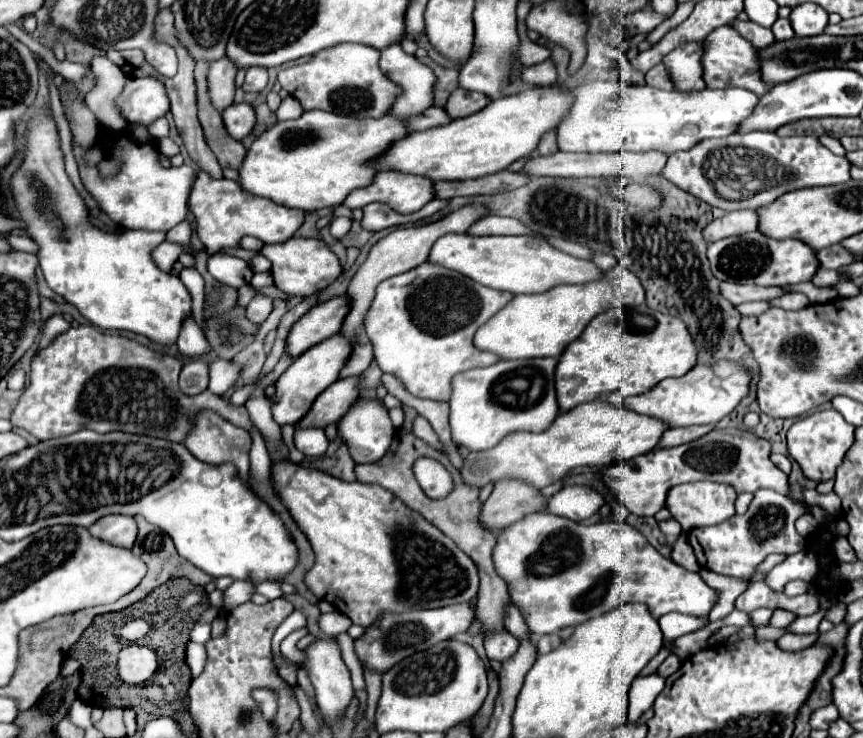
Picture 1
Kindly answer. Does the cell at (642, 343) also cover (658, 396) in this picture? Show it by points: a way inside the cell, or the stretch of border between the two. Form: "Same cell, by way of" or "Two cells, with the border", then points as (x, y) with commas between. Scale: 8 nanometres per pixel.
Two cells, with the border (617, 395), (624, 398), (641, 395), (641, 393), (646, 393), (649, 389), (656, 387), (663, 379), (682, 377), (691, 369)

